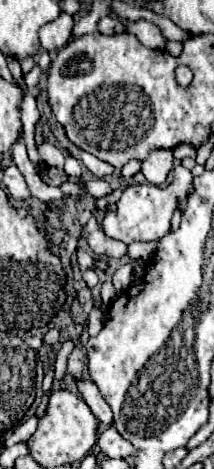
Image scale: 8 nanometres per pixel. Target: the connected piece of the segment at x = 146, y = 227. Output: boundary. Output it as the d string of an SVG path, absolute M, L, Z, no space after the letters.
M182 165L174 171L174 181L168 187L156 187L150 183L142 185L130 185L120 201L116 205L110 205L106 211L102 211L100 225L104 233L112 239L118 239L122 243L136 243L136 241L158 241L172 229L172 213L178 205L178 199L188 193L192 183L192 173L184 169Z

